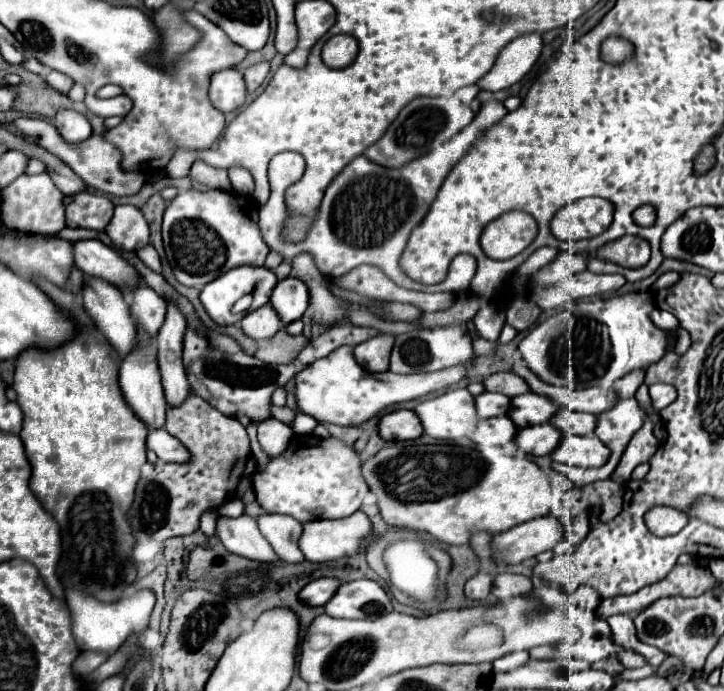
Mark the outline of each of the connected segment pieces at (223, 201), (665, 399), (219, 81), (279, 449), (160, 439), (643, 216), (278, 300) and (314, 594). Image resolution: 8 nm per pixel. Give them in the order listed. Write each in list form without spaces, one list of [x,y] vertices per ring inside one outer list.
[[[189,189],[169,203],[163,217],[163,245],[173,275],[187,287],[207,285],[215,279],[215,273],[219,277],[221,271],[227,273],[241,265],[261,267],[269,253],[257,225],[257,201],[215,189]]]
[[[655,383],[649,387],[649,395],[653,399],[653,405],[655,409],[665,409],[667,405],[671,405],[677,397],[677,391],[673,385],[667,385],[667,383]]]
[[[235,67],[223,69],[211,77],[209,99],[219,111],[223,113],[235,111],[245,103],[245,97],[247,97],[247,87],[243,73],[237,71]]]
[[[267,419],[257,427],[259,445],[269,459],[281,455],[287,449],[291,437],[293,437],[293,429],[277,419]]]
[[[165,429],[151,431],[147,437],[147,449],[155,451],[155,455],[165,463],[189,463],[191,453],[183,449],[183,443],[179,443],[175,437],[171,437]]]
[[[643,205],[634,211],[633,219],[643,227],[653,225],[656,221],[656,210],[651,205]]]
[[[287,277],[275,285],[273,295],[271,295],[271,305],[279,313],[279,319],[285,325],[289,325],[301,319],[309,305],[307,287],[299,279]]]
[[[311,581],[311,585],[305,585],[299,593],[299,599],[307,607],[323,607],[339,587],[339,581]]]

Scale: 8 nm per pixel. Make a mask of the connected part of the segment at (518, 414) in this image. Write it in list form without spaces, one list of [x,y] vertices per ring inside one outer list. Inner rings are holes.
[[[523,393],[519,397],[511,399],[507,417],[519,427],[527,427],[527,425],[539,425],[549,421],[551,413],[555,413],[555,409],[559,409],[555,403],[551,403],[547,397],[537,395],[537,393]]]

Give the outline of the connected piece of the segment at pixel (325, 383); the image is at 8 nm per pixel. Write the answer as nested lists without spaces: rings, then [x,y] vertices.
[[[343,345],[295,375],[297,405],[303,413],[315,417],[317,421],[351,427],[351,425],[359,425],[359,423],[371,419],[373,415],[377,415],[379,411],[383,411],[385,407],[393,405],[393,403],[419,399],[427,393],[433,393],[433,391],[459,383],[467,375],[467,369],[471,365],[473,365],[473,361],[461,363],[455,367],[447,367],[443,371],[419,373],[419,375],[417,373],[415,375],[395,375],[391,371],[367,373],[353,359],[353,347]]]

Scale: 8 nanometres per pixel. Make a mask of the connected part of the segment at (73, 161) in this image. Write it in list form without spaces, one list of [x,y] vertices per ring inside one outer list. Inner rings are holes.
[[[21,117],[13,123],[17,129],[21,129],[23,133],[39,139],[41,147],[45,147],[49,153],[57,155],[63,163],[67,163],[79,177],[83,177],[83,181],[87,181],[89,187],[93,189],[101,189],[101,191],[109,191],[113,195],[133,195],[137,193],[143,183],[145,183],[145,175],[143,173],[127,173],[121,169],[119,161],[121,161],[121,153],[117,151],[117,147],[113,147],[109,141],[103,141],[101,135],[91,135],[87,141],[83,141],[81,145],[67,145],[65,141],[61,141],[57,129],[43,121],[43,119],[27,119]]]

